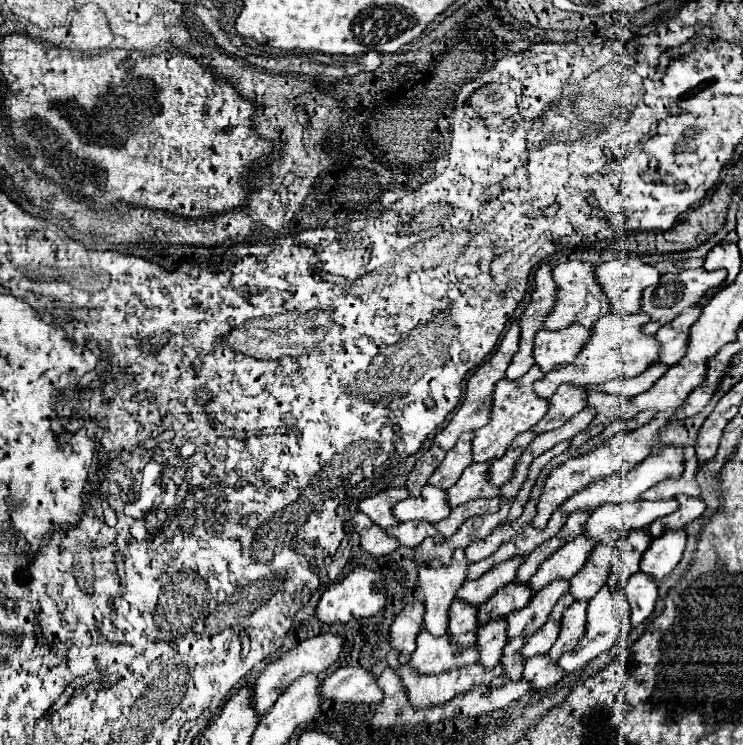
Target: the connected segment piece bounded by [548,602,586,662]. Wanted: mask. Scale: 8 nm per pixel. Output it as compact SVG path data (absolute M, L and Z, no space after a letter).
M574 602L564 612L558 640L554 642L554 646L548 652L552 662L556 662L564 652L570 652L576 646L578 638L582 638L582 634L584 634L584 626L586 626L586 602Z

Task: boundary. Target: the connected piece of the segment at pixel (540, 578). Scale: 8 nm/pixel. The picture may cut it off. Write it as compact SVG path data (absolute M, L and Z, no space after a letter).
M582 536L564 544L554 556L550 556L546 562L542 562L542 566L530 578L530 582L528 582L530 590L538 592L558 578L570 580L584 566L592 548L594 548L594 542L586 542L586 538L582 538Z

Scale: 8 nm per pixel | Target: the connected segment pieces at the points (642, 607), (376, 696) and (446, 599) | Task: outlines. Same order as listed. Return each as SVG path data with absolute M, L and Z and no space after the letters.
M638 572L638 574L630 576L630 580L626 582L626 586L622 586L620 592L626 596L626 600L630 604L630 612L632 612L630 624L632 626L638 626L652 614L658 592L656 592L656 584L650 582L650 578L646 578L646 574Z
M342 666L336 672L328 674L320 682L322 700L332 702L366 702L378 704L382 700L382 690L370 672L360 666Z
M454 550L452 562L448 566L432 560L420 566L418 586L420 600L424 602L422 628L434 636L444 636L448 628L448 608L454 602L456 590L462 586L466 576L466 556L464 550Z

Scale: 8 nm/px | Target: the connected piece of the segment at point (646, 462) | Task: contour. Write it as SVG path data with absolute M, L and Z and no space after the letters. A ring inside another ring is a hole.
M666 446L660 454L644 458L642 464L636 466L634 470L618 472L618 474L614 474L610 478L602 478L602 480L594 482L594 486L586 486L586 490L574 494L574 498L568 498L558 510L562 514L574 514L574 512L596 510L598 506L602 506L606 502L634 502L634 500L638 500L638 496L642 492L646 492L648 488L652 488L660 480L664 480L668 476L678 476L680 472L682 472L682 448L680 446Z

